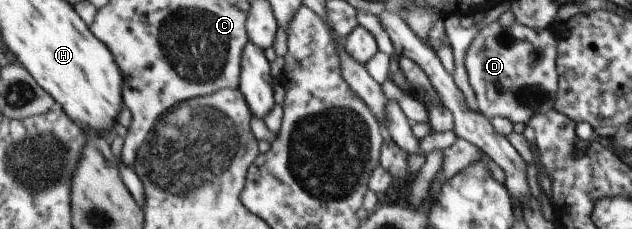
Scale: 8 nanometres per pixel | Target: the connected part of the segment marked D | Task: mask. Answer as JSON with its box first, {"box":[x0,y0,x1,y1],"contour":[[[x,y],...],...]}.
{"box":[464,21,558,125],"contour":[[[496,21],[483,27],[467,47],[464,56],[468,83],[474,91],[480,114],[488,120],[498,117],[508,119],[512,124],[525,125],[537,112],[553,109],[558,86],[555,58],[556,39],[548,28],[530,28],[517,22],[511,26],[500,27]]]}

